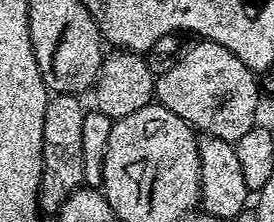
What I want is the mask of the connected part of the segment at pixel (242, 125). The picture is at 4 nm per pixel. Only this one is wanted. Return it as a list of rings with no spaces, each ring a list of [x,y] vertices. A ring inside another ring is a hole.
[[[198,41],[195,44],[195,47],[187,46],[183,50],[180,61],[176,61],[168,73],[157,76],[154,85],[157,102],[176,113],[176,117],[183,119],[195,132],[236,144],[240,137],[244,137],[244,133],[248,133],[248,129],[256,126],[254,114],[258,111],[258,83],[254,80],[257,79],[255,72],[250,71],[248,65],[236,57],[236,53],[224,49],[224,45],[209,41]]]

